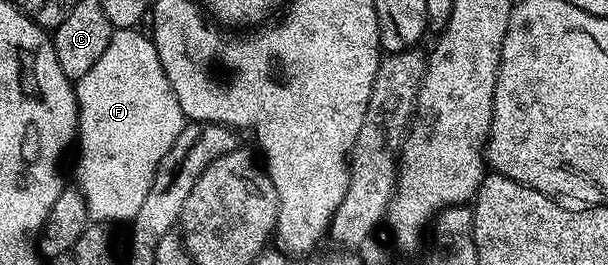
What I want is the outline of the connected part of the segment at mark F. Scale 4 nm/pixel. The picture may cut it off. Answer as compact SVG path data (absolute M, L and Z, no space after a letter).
M138 27L115 29L112 39L108 39L108 47L104 47L100 54L100 59L96 59L92 68L76 82L78 162L74 165L74 177L78 180L75 181L76 188L84 195L91 222L94 223L133 221L136 211L140 211L148 195L148 187L152 187L152 179L156 175L160 159L168 155L168 147L176 143L176 135L180 135L180 131L188 123L168 83L168 75L164 75L164 67L160 63L160 55L156 55L153 40L147 34L145 37L142 31Z

